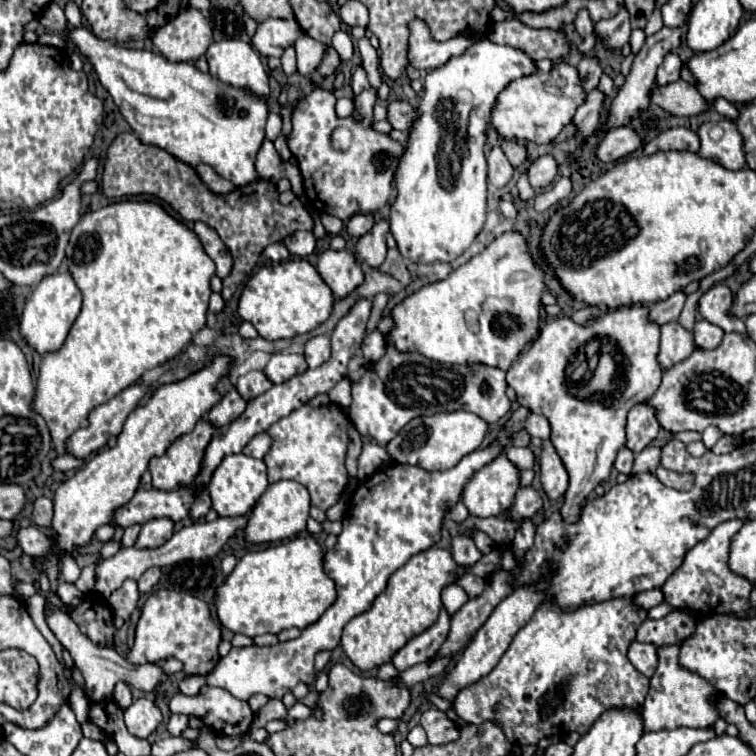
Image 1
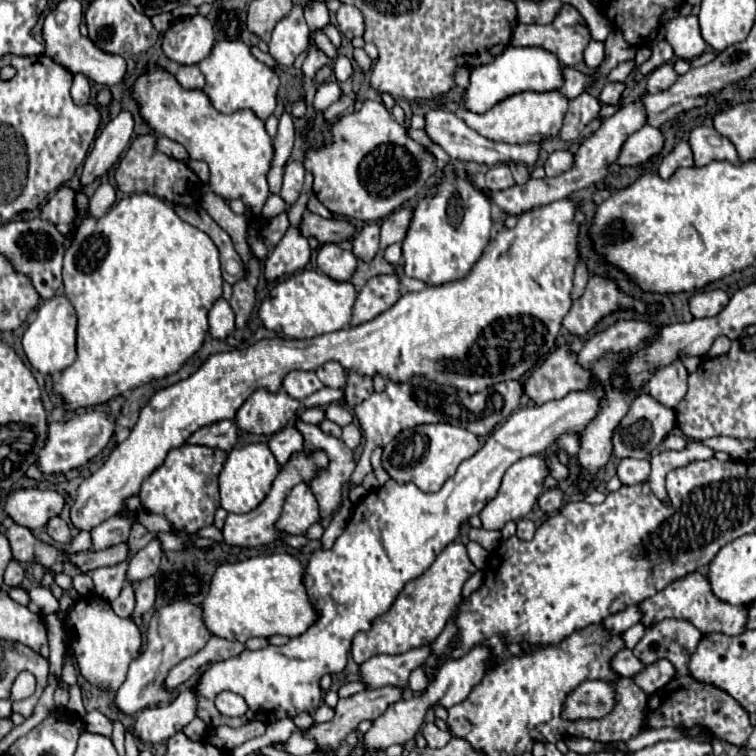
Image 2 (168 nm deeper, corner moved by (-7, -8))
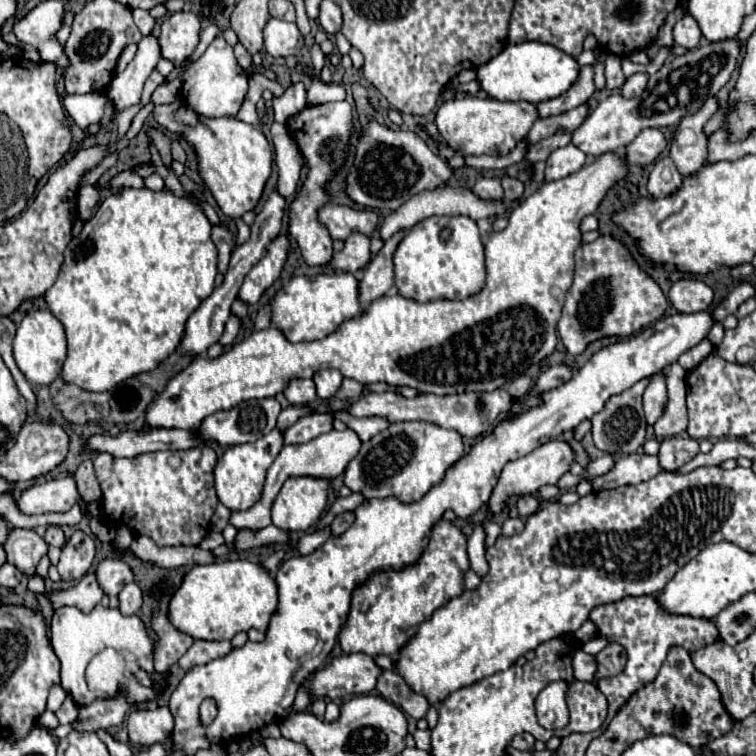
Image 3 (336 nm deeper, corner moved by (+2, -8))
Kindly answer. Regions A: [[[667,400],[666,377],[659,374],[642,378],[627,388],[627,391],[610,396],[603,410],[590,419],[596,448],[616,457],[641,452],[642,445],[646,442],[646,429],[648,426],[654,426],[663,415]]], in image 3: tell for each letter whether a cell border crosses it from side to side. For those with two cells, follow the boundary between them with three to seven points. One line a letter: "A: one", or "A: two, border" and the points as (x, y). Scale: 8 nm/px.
A: two, border (652, 376), (641, 396), (643, 419), (648, 425)

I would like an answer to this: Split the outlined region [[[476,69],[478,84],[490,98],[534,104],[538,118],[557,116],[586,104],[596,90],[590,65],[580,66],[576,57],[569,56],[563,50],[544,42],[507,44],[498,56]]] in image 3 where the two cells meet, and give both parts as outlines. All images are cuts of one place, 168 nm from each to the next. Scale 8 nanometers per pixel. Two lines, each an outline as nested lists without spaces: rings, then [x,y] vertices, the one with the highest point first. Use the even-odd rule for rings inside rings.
[[[527,41],[506,45],[498,56],[477,69],[478,84],[490,98],[499,101],[524,101],[538,104],[567,92],[579,77],[580,65],[576,57],[544,42]]]
[[[590,65],[580,66],[579,77],[567,92],[552,100],[545,100],[535,104],[538,118],[557,116],[562,112],[573,110],[581,104],[586,104],[595,90],[593,69]]]

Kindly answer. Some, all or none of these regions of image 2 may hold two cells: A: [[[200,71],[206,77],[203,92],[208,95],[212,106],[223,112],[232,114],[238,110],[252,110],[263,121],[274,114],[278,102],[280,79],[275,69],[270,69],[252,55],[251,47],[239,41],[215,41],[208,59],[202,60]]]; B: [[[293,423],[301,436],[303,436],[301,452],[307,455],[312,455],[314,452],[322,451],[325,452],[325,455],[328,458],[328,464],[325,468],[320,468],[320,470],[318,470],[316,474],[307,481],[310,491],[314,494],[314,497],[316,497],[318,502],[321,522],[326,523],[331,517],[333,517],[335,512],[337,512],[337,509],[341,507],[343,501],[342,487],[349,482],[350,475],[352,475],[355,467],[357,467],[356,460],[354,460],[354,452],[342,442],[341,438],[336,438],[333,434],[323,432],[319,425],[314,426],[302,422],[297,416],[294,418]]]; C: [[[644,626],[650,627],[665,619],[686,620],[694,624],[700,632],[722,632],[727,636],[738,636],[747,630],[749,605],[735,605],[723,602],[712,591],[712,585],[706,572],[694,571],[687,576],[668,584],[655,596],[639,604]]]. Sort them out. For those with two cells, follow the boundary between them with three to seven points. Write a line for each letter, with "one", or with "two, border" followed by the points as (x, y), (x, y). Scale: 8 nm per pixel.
A: one
B: one
C: one

